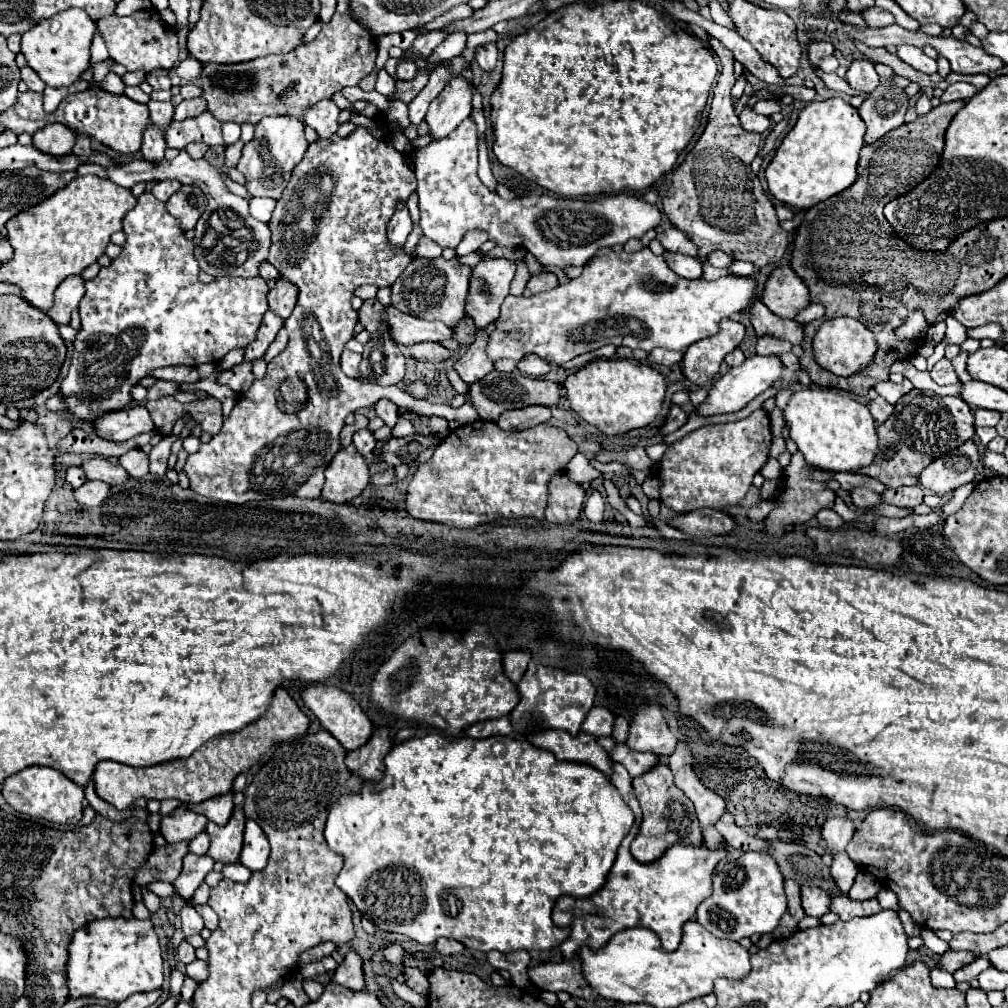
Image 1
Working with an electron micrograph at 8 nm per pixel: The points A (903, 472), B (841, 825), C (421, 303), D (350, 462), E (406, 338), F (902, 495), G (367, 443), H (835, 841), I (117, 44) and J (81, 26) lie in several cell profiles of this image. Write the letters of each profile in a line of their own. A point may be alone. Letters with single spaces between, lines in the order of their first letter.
A
B H
C
D
E
F
G
I
J

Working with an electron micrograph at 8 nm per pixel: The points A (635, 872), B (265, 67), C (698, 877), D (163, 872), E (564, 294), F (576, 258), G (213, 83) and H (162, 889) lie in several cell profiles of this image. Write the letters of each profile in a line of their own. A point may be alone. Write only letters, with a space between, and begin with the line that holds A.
A C
B G
D
E
F
H

